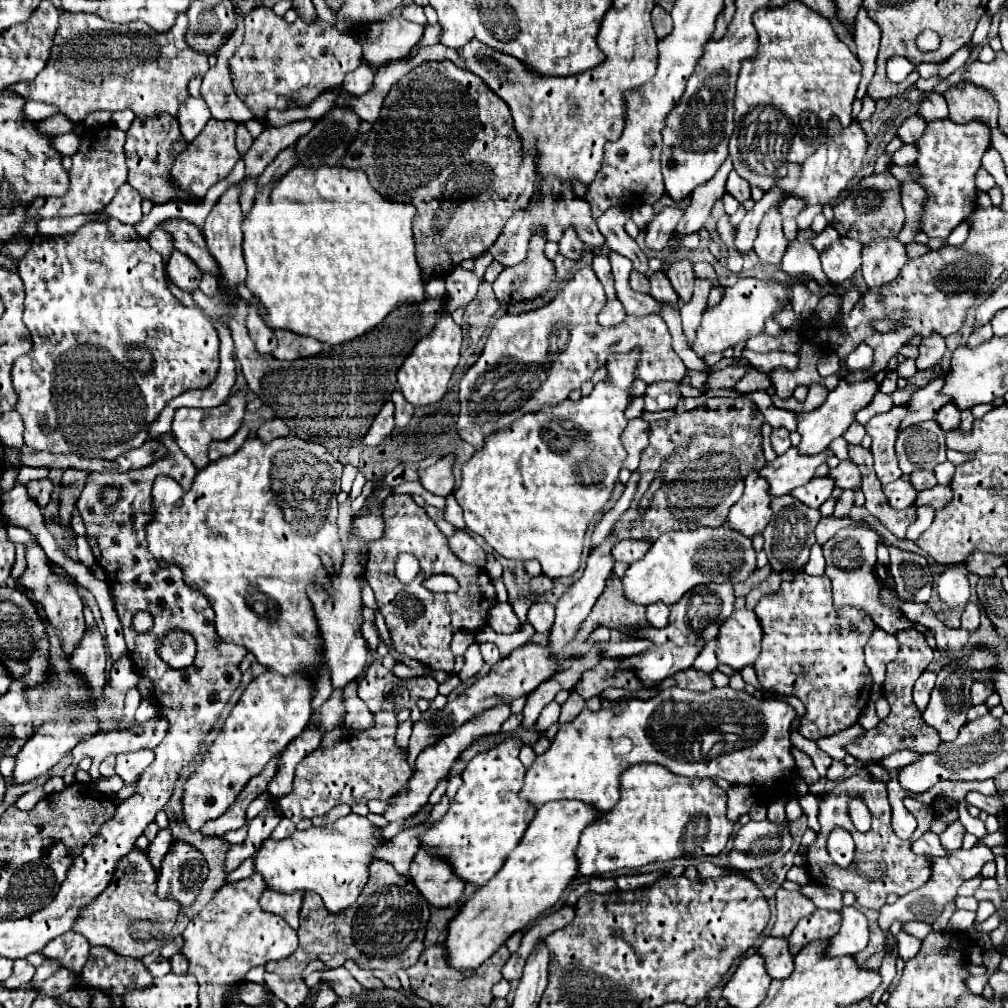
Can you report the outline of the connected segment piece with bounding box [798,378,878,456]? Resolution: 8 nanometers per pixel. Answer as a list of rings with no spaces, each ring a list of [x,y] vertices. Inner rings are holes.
[[[874,378],[864,380],[864,382],[850,382],[850,384],[846,380],[840,380],[838,388],[828,394],[826,402],[820,408],[816,408],[812,412],[800,412],[798,414],[798,432],[802,436],[802,440],[798,444],[798,452],[806,454],[806,456],[824,452],[834,438],[842,436],[848,430],[848,426],[854,422],[856,412],[866,408],[872,402],[876,392],[878,392],[878,386],[876,386]]]

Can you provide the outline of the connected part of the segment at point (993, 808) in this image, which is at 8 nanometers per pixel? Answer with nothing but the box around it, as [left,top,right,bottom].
[966,792,1002,814]

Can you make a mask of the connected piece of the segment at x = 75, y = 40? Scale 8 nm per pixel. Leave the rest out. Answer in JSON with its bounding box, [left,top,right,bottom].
[10,12,208,122]

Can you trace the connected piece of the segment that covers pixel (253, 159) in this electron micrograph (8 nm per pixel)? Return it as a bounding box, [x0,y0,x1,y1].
[242,118,320,176]

